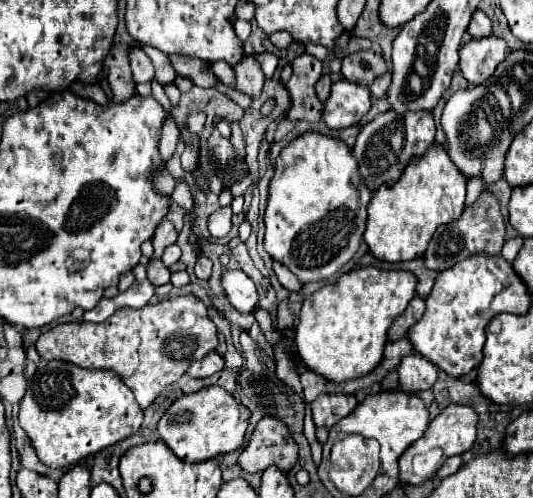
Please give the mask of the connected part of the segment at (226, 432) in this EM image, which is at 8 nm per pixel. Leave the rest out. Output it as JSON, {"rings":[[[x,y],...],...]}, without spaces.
{"rings":[[[208,386],[200,392],[182,396],[168,406],[164,416],[158,420],[158,434],[164,444],[184,462],[204,462],[242,446],[248,428],[250,410],[242,406],[232,394],[220,386]]]}

